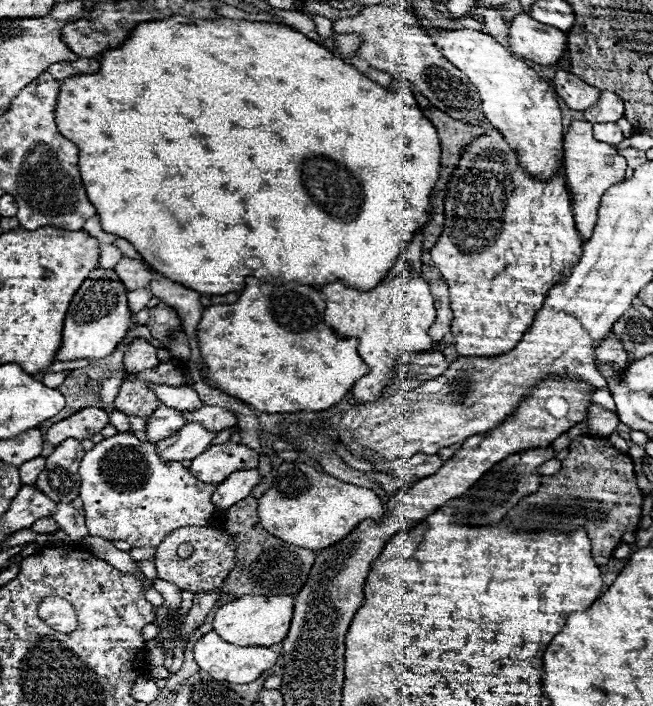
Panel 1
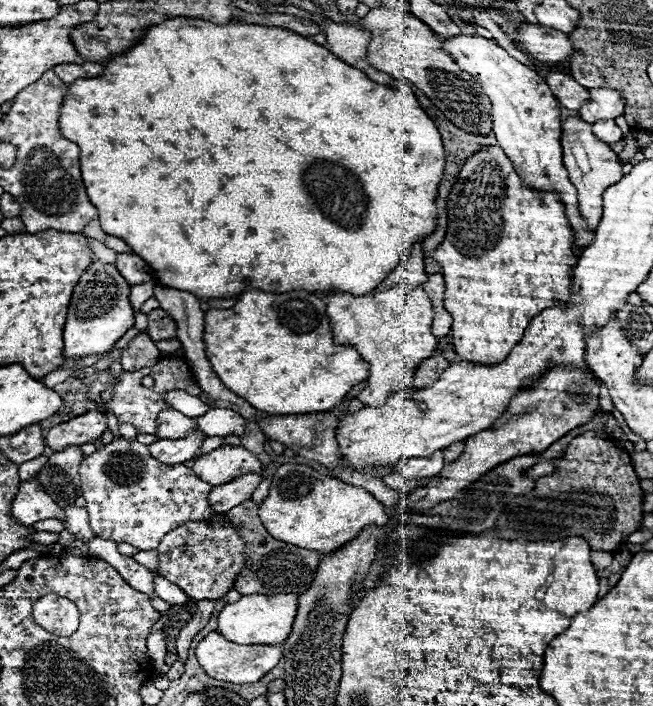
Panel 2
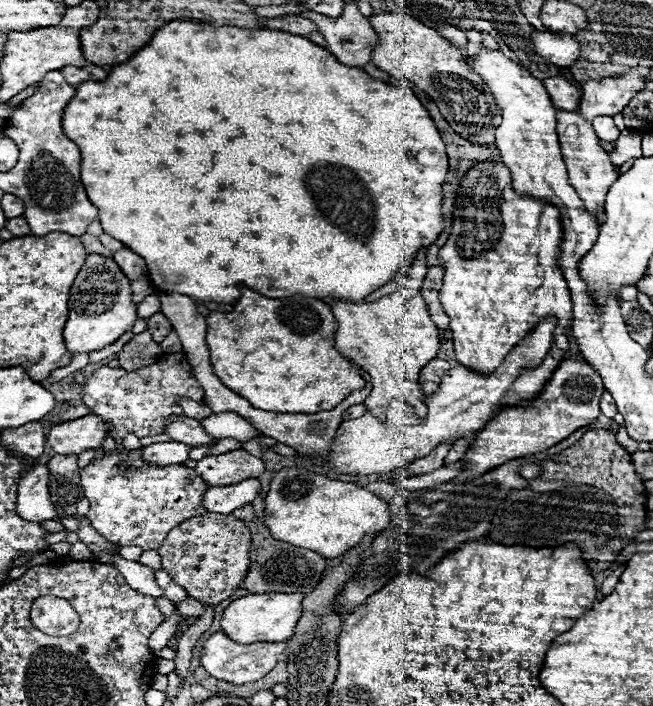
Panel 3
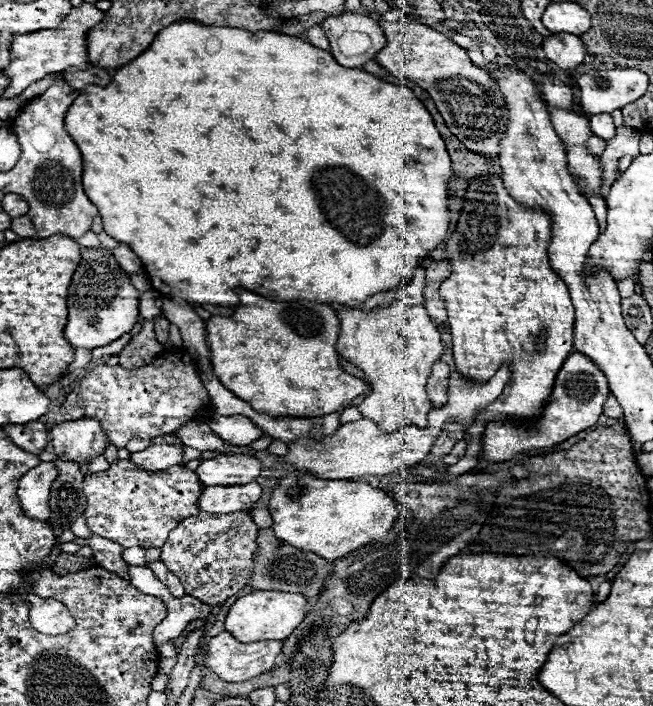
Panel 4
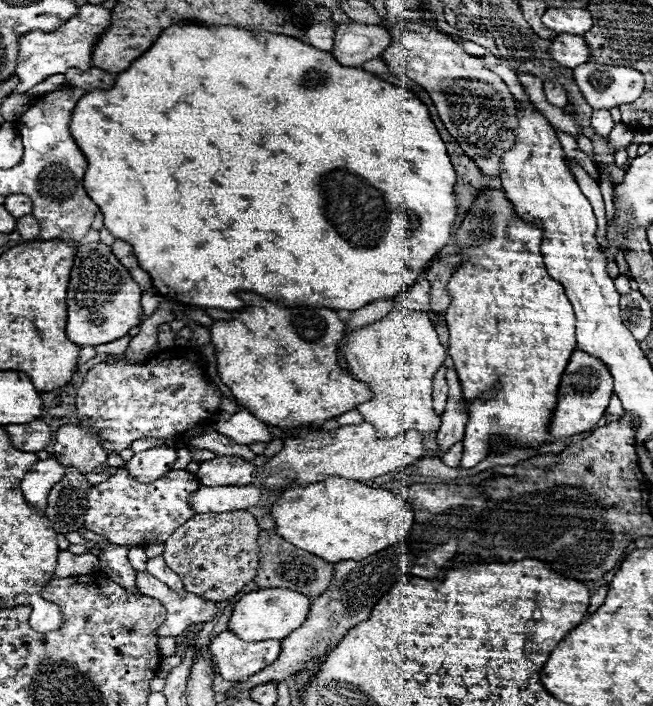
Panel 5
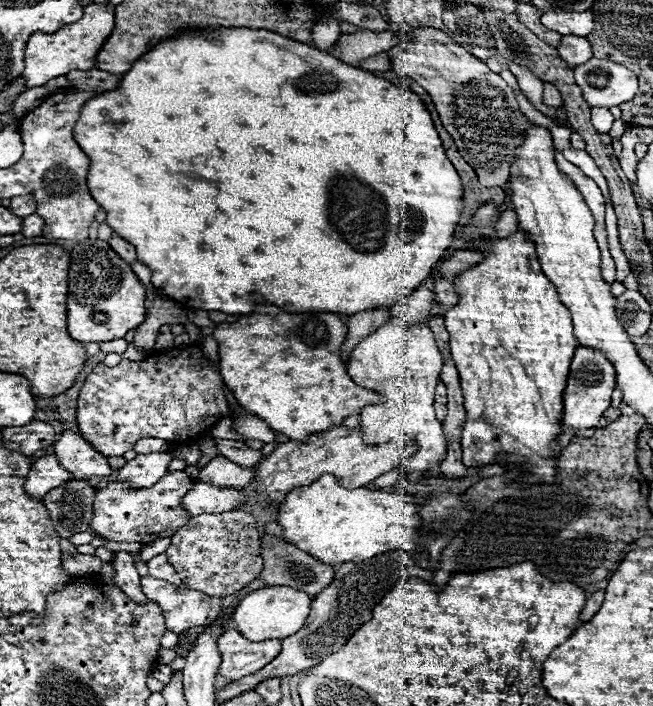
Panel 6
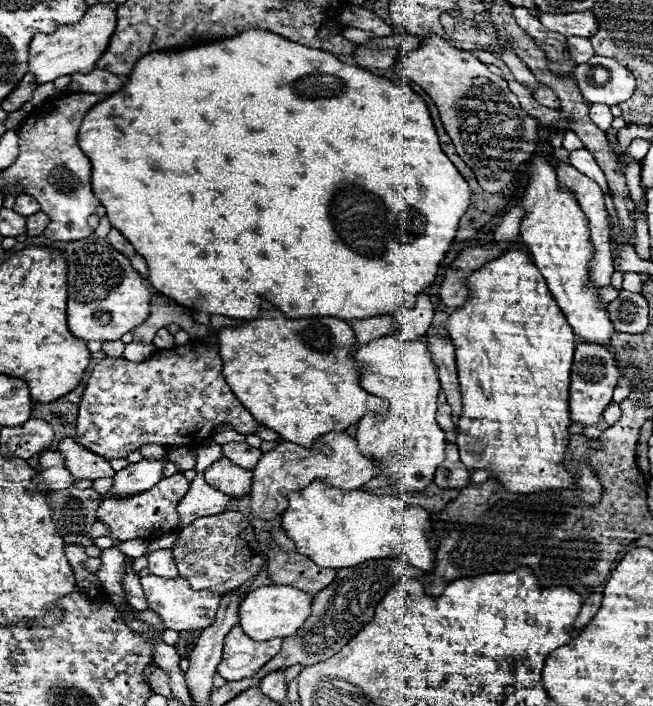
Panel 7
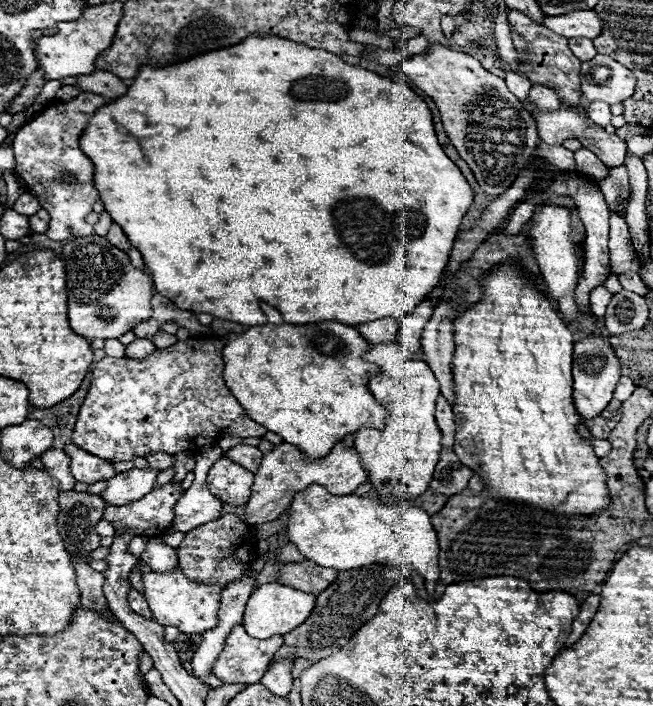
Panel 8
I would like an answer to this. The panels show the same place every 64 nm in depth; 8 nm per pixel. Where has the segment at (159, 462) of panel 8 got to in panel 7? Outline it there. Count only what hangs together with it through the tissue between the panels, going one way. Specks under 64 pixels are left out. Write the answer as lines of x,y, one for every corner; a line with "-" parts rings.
148,444
148,446
140,448
140,454
142,454
144,458
150,458
150,460
166,460
166,462
168,462
166,448
162,448
162,446
156,446
156,444

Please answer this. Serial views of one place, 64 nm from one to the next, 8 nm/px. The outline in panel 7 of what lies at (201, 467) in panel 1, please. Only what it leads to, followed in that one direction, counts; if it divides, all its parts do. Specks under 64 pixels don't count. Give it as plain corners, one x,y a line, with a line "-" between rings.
220,458
204,472
206,482
212,488
218,488
230,498
242,498
250,492
252,484
252,472
244,470
236,464
232,464
228,458

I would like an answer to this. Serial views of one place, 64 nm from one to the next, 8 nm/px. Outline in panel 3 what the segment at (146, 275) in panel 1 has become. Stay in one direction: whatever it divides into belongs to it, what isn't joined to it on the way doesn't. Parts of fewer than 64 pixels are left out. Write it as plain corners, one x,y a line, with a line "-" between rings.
122,248
122,250
114,252
114,260
130,280
136,280
136,278
142,278
148,274
146,262
138,254
134,254
130,248

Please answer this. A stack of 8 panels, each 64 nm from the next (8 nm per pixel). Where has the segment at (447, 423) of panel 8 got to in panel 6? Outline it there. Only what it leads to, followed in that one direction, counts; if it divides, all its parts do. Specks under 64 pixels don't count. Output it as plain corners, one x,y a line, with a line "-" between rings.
438,380
438,388
436,388
434,408
436,408
436,418
440,422
444,422
444,418
446,418
446,386
440,380

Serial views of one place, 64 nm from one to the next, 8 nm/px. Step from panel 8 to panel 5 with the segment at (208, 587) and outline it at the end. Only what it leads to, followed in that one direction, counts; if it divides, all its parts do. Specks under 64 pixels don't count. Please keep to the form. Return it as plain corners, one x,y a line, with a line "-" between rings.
138,572
136,586
140,594
146,594
150,598
156,598
166,608
166,622
158,630
158,636
178,636
188,628
190,624
206,624
214,620
218,608
216,602
210,602
198,594
192,592
174,592
148,572

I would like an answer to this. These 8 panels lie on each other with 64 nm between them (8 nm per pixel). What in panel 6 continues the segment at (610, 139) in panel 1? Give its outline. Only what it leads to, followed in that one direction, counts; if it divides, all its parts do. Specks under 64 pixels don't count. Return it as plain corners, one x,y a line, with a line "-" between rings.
592,108
592,124
598,132
608,134
612,128
612,122
614,122
614,116
610,114
608,108

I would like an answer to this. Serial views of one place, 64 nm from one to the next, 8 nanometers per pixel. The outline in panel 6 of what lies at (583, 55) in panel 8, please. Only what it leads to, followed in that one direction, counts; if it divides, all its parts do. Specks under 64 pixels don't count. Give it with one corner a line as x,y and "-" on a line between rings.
564,36
560,46
558,46
558,54
570,66
578,66
578,64
584,64
586,60
592,58
592,48
590,48
590,42
586,38

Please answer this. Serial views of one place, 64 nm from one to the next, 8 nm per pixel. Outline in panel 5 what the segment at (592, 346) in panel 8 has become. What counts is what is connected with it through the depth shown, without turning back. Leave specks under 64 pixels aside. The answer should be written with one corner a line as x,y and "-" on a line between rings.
576,350
566,366
566,372
558,390
558,408
550,422
550,442
558,438
570,438
580,432
588,432
604,416
612,396
612,376
596,356
586,356
586,352

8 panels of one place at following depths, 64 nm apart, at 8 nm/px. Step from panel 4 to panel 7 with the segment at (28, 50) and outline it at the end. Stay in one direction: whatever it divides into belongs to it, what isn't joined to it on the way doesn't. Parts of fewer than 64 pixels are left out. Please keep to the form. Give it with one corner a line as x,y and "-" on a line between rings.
116,2
96,4
86,10
80,22
60,26
54,34
36,34
30,42
30,72
36,74
36,82
44,84
60,76
92,72
94,64
98,62
98,56
106,50
106,44
114,34
116,10
118,10

